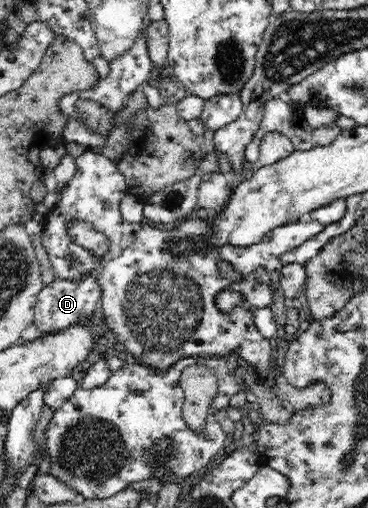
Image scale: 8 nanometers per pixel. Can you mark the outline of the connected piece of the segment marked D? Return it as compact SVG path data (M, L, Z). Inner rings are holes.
M93 273L81 277L79 281L61 281L54 276L52 283L43 285L34 311L33 323L37 325L38 339L52 336L71 325L88 325L91 321L96 321L93 316L100 299L101 285L97 284L97 277L93 276Z

